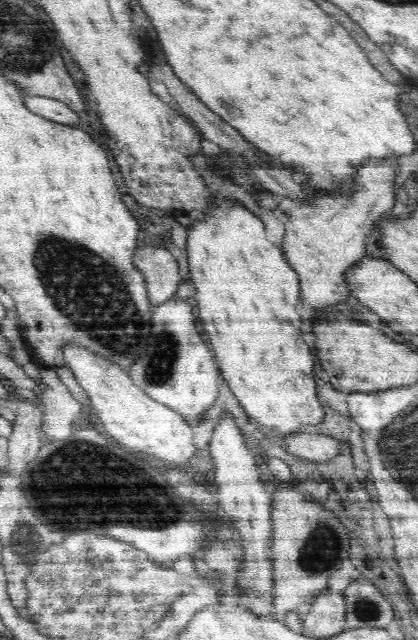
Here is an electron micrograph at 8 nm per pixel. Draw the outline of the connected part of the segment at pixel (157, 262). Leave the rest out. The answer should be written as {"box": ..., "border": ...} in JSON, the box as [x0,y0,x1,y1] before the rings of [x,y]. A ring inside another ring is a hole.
{"box":[133,242,183,307],"border":[[[153,242],[135,251],[133,266],[145,278],[146,292],[153,307],[171,300],[183,282],[176,259],[162,243]]]}

